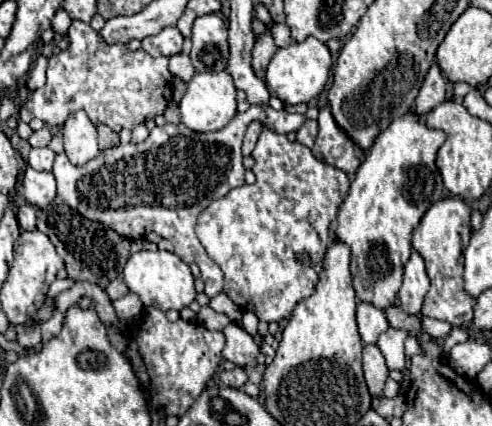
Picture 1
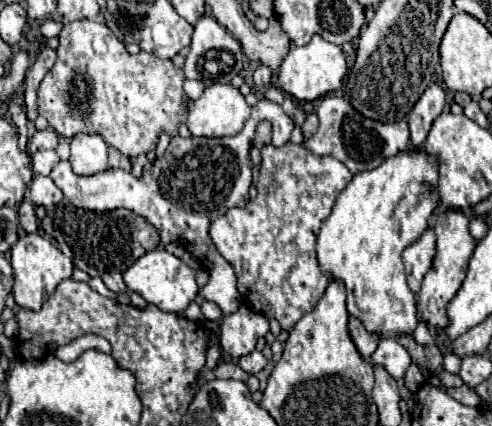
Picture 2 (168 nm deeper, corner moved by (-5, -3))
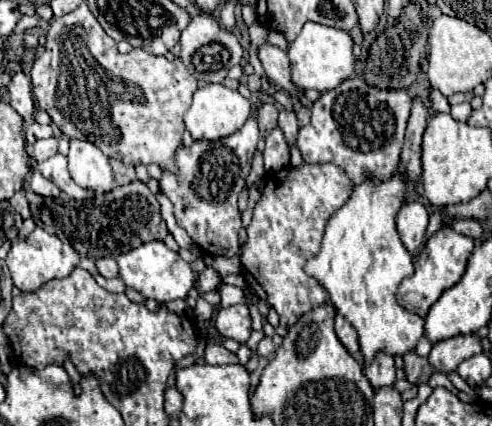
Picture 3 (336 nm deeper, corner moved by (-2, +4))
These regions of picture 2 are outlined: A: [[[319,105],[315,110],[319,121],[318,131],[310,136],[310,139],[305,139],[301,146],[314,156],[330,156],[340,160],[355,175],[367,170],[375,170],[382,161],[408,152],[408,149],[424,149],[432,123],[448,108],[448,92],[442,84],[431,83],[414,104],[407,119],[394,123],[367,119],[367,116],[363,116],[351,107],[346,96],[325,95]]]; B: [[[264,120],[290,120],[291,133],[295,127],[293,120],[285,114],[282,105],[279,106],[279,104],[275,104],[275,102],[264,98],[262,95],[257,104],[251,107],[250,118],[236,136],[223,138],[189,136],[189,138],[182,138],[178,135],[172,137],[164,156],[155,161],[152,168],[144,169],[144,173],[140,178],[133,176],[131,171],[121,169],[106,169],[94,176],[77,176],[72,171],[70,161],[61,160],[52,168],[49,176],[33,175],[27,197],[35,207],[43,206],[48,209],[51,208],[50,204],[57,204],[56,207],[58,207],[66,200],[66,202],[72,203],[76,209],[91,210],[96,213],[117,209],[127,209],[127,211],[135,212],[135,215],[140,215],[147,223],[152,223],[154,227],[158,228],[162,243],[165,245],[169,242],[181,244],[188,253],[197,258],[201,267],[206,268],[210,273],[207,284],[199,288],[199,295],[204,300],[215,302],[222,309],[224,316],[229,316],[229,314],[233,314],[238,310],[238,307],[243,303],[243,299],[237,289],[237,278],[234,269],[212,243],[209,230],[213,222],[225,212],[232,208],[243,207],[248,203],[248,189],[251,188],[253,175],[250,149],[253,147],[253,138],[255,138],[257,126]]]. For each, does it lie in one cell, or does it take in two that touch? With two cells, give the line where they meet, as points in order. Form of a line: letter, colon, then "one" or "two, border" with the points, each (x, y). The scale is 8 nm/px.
A: two, border (407, 119), (409, 134), (409, 148)
B: two, border (49, 176), (60, 190), (64, 199)

